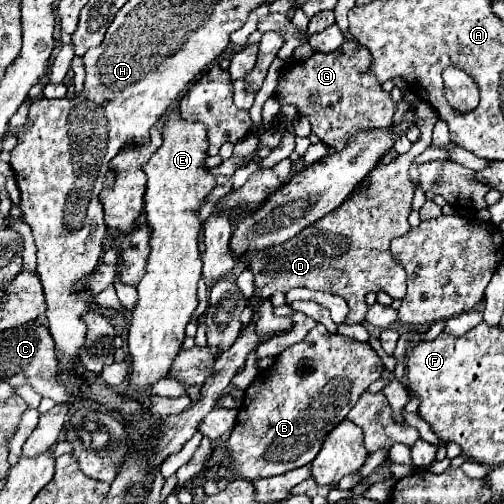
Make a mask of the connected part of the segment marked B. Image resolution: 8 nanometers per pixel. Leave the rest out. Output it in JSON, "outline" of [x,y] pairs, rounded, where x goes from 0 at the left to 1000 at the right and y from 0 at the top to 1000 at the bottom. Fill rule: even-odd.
{"outline":[[[627,645],[595,681],[560,696],[540,728],[512,736],[500,764],[484,776],[468,843],[448,875],[464,938],[480,950],[504,954],[512,946],[560,942],[615,923],[643,879],[643,863],[651,863],[675,831],[687,831],[690,815],[706,804],[706,792],[714,792],[730,764],[754,752],[758,740],[762,720],[730,681],[710,681],[683,665],[659,665],[643,645]]]}

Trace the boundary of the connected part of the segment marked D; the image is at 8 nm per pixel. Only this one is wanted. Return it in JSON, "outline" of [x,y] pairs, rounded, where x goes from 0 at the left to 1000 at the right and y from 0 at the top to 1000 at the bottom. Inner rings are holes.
{"outline":[[[833,204],[825,212],[833,220],[833,236],[841,236],[841,244],[833,244],[833,280],[817,288],[817,296],[806,308],[794,308],[782,319],[770,323],[754,323],[730,351],[730,359],[722,363],[718,379],[698,383],[698,391],[690,391],[667,419],[659,419],[655,427],[639,431],[635,438],[627,438],[623,446],[599,454],[587,470],[532,490],[532,494],[516,494],[516,498],[496,498],[496,522],[492,534],[504,546],[504,589],[512,597],[528,597],[536,593],[544,581],[571,581],[583,569],[607,569],[607,573],[627,573],[627,577],[647,577],[659,585],[675,585],[687,593],[687,601],[694,605],[694,637],[698,641],[718,641],[726,629],[726,613],[730,605],[722,601],[726,581],[742,577],[762,577],[770,581],[778,593],[802,593],[806,585],[806,538],[802,530],[786,526],[778,502],[774,502],[774,478],[810,462],[813,446],[810,446],[810,427],[813,427],[813,407],[817,407],[817,391],[821,391],[821,363],[810,355],[810,331],[821,319],[821,312],[829,312],[833,304],[841,304],[841,296],[853,288],[853,272],[857,272],[857,256],[865,248],[865,236],[857,236],[857,228],[865,228],[857,220],[857,212],[849,204]]]}

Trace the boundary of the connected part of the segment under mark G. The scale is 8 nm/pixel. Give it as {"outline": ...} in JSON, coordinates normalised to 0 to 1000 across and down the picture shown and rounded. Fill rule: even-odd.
{"outline":[[[687,81],[659,105],[627,105],[607,121],[567,125],[556,141],[544,192],[556,208],[583,208],[587,220],[599,212],[595,228],[615,240],[619,264],[627,264],[643,288],[675,300],[706,260],[734,252],[762,256],[782,244],[786,204],[774,185],[758,181],[746,165],[730,133],[734,121],[738,109],[730,109],[726,93],[706,81]]]}

